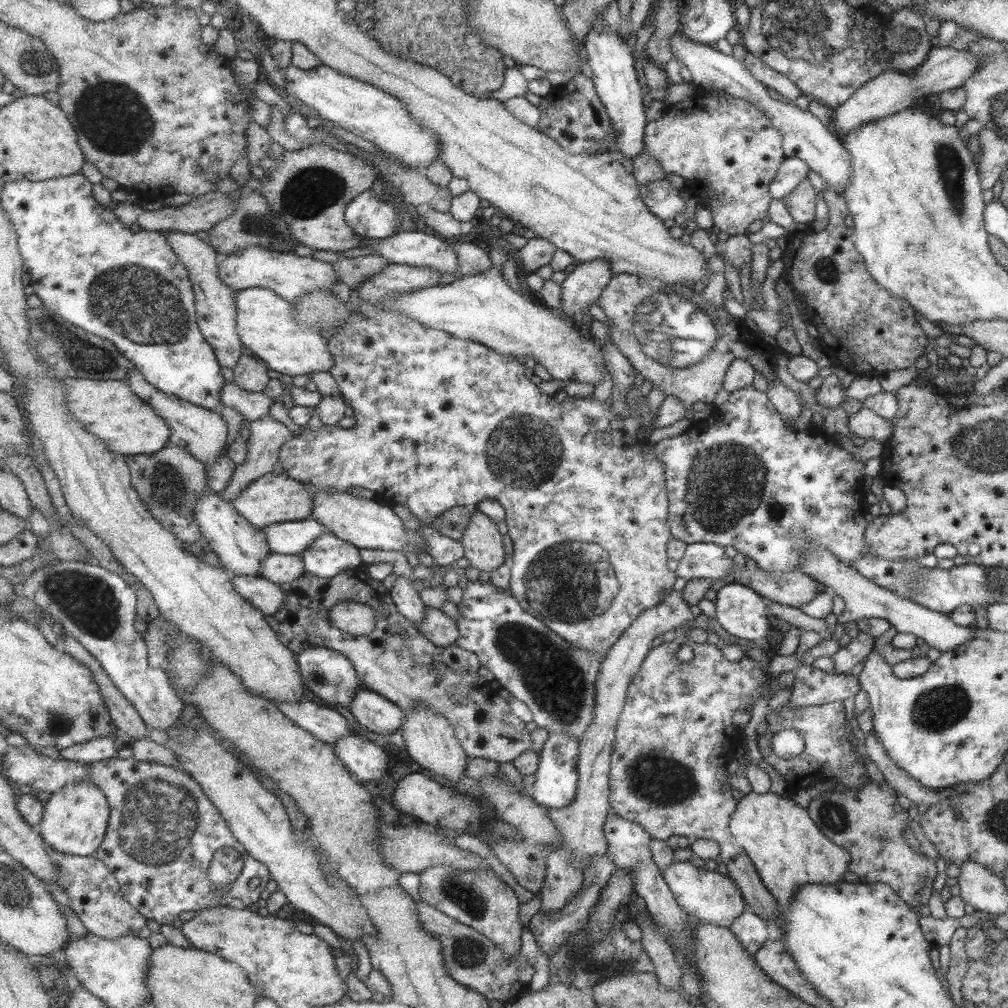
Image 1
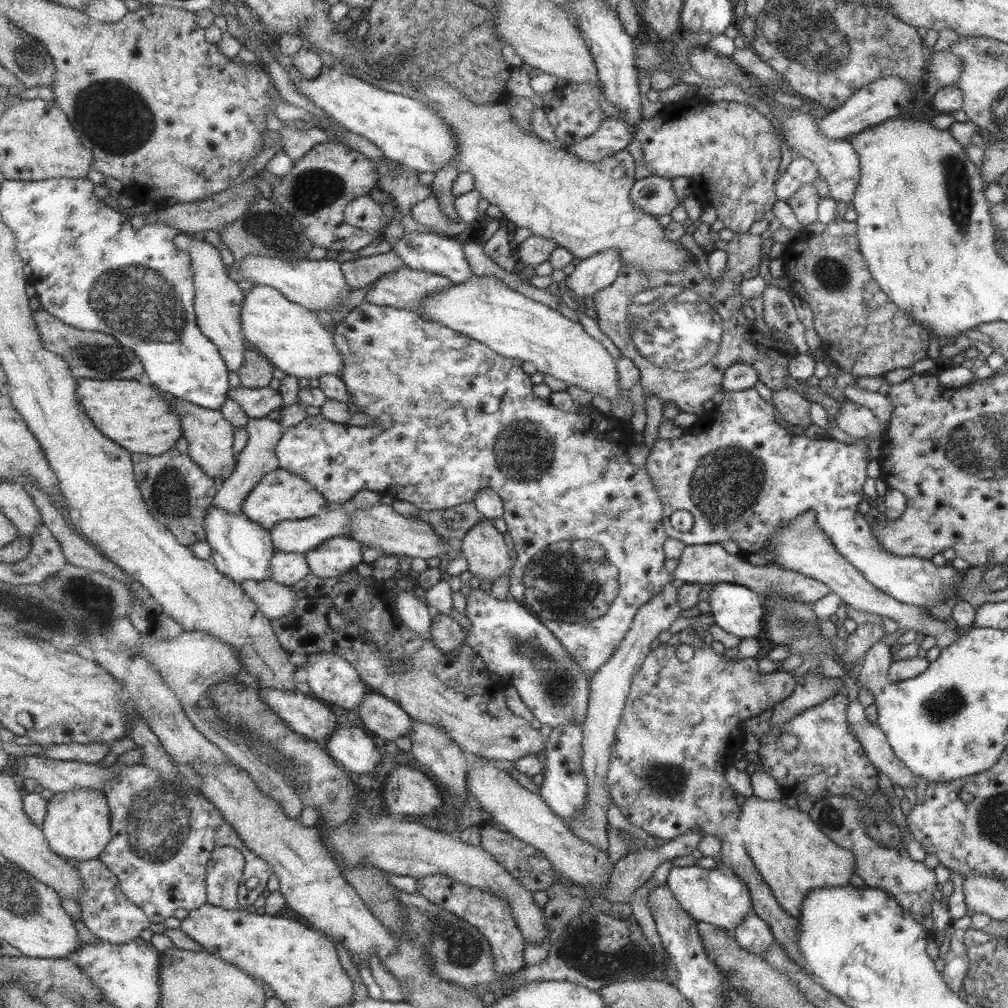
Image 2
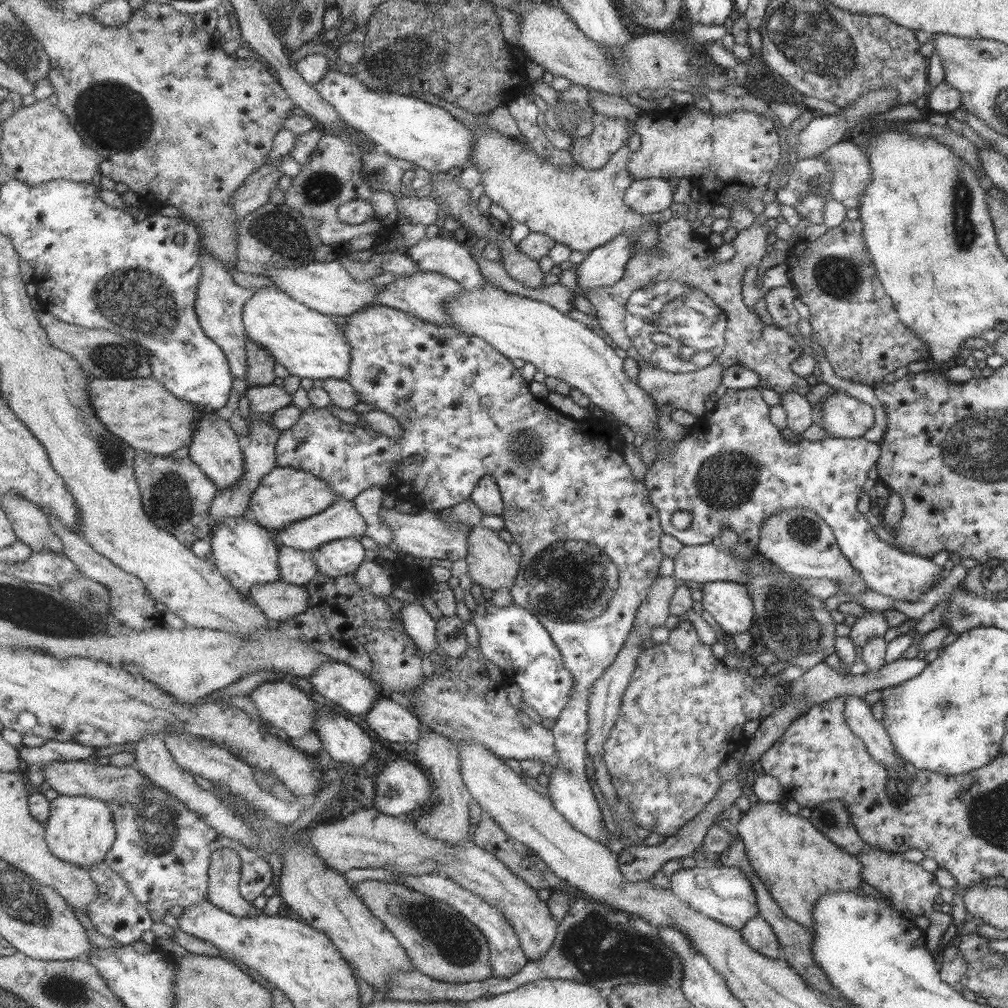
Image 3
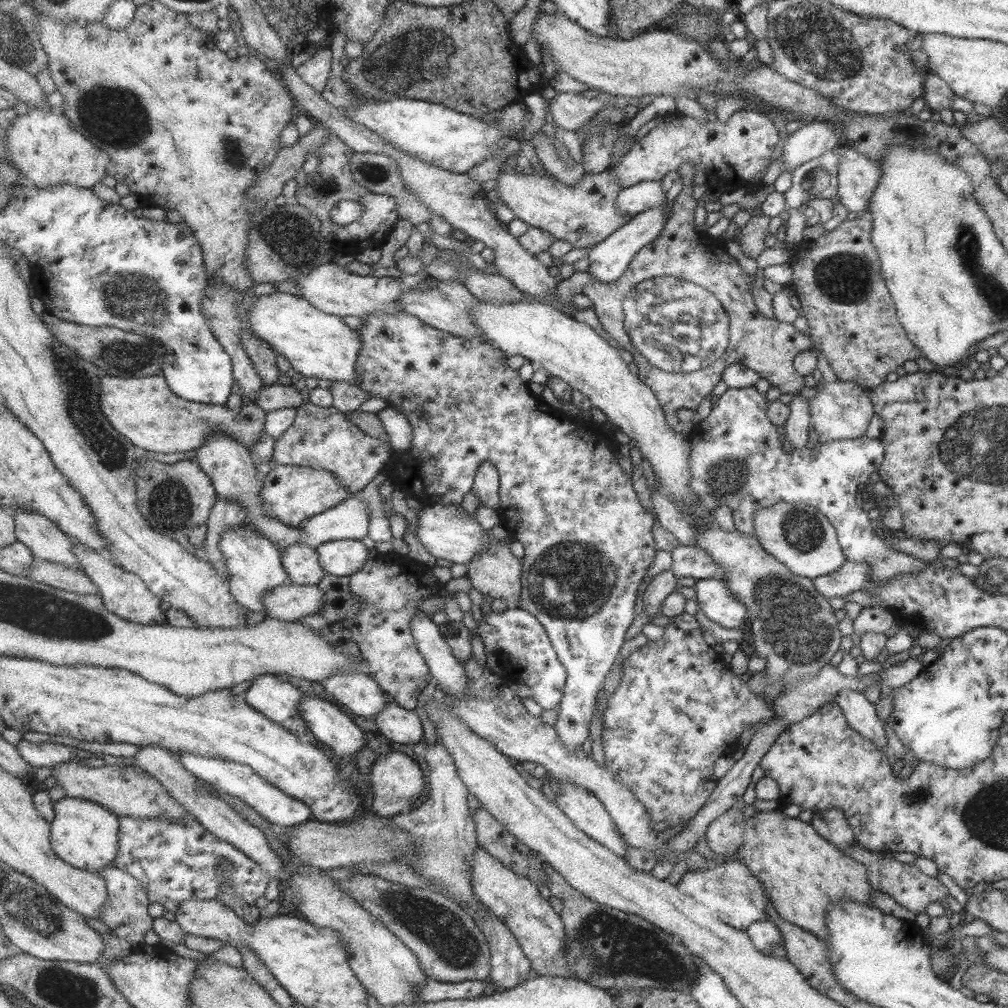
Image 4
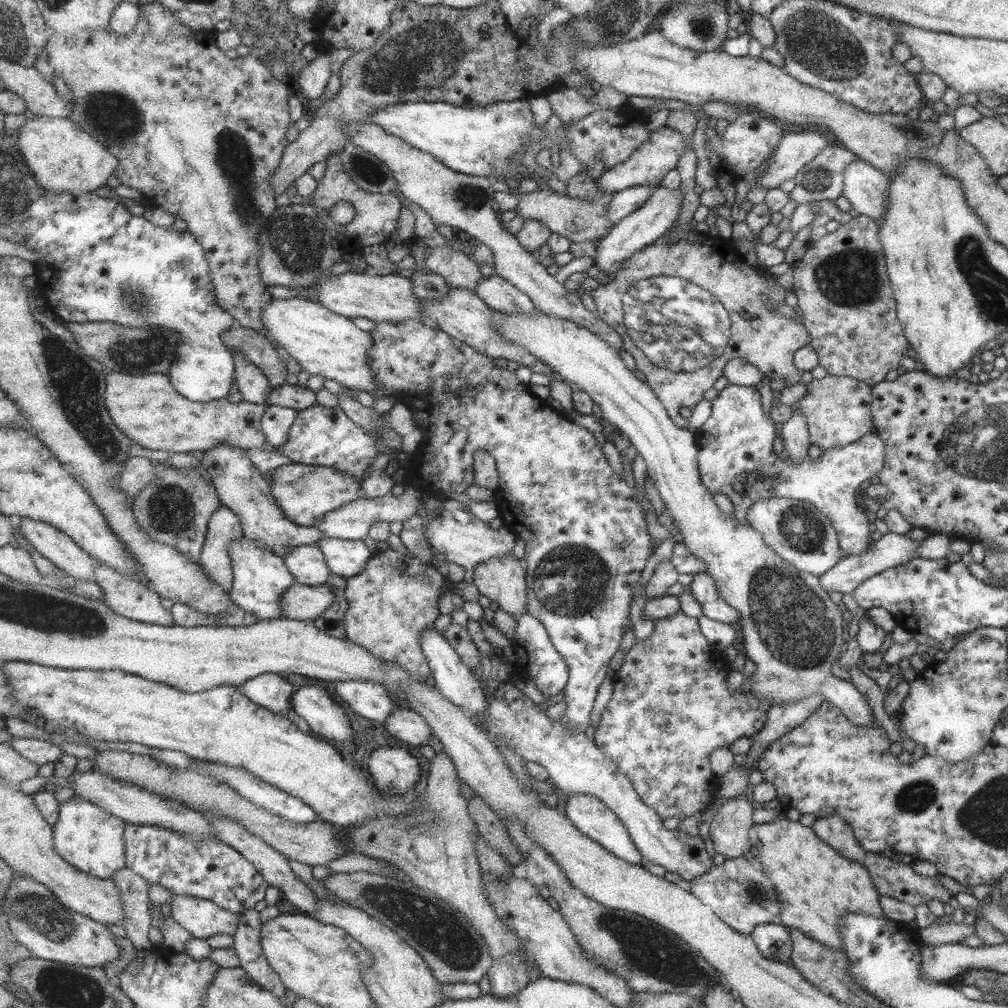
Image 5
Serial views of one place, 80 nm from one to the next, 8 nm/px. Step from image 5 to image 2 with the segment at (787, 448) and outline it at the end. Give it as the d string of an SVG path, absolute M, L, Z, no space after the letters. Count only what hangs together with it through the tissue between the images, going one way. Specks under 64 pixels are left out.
M790 387L772 391L771 402L787 425L807 428L811 424L808 416L810 402Z

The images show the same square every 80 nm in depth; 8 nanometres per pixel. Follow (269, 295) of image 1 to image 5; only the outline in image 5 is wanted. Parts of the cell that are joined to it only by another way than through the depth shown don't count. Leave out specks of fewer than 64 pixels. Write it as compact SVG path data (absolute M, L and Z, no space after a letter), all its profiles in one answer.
M291 297L287 299L271 299L261 315L266 335L282 346L293 357L300 368L312 376L324 376L327 380L334 380L343 387L358 390L371 390L378 387L373 369L368 361L368 352L373 344L370 332L360 330L353 324L351 318L331 312L321 303L312 298Z

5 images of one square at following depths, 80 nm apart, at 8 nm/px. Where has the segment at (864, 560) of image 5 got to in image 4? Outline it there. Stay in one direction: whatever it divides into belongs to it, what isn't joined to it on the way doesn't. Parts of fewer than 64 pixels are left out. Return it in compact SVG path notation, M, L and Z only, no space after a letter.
M846 560L839 570L834 570L829 574L812 578L812 584L815 585L821 596L829 598L844 597L854 590L859 590L867 581L868 562L851 562Z

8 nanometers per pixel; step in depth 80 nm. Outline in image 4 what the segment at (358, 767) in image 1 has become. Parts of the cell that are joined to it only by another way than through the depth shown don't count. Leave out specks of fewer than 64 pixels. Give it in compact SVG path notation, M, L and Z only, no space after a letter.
M312 695L302 702L301 710L316 741L333 749L335 755L353 757L367 746L363 730L351 720L350 713L336 702Z

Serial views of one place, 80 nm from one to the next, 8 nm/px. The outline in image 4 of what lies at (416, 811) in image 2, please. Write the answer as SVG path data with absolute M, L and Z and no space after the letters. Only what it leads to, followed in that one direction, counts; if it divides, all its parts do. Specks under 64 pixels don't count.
M401 752L387 754L385 758L377 760L374 764L373 786L375 788L373 788L371 811L388 818L409 811L409 808L419 800L419 796L425 792L425 784L427 784L419 764L407 754L401 754Z

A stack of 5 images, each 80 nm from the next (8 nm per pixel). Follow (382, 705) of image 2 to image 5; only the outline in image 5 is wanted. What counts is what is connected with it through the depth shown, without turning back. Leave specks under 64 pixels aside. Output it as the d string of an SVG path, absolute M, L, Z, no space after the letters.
M399 704L387 719L385 726L391 736L406 742L409 748L428 745L431 732L433 733L431 725L421 713Z

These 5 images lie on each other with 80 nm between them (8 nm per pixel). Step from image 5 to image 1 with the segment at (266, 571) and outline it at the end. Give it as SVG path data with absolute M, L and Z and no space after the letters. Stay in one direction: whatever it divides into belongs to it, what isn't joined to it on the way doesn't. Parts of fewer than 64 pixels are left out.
M205 491L196 500L196 521L204 538L221 557L223 568L233 576L261 576L261 567L272 552L262 529L255 528L241 513L225 500L220 493Z

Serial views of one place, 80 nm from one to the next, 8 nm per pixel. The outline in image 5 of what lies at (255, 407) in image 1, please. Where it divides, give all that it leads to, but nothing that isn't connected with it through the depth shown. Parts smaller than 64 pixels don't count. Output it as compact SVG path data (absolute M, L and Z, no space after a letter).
M285 383L283 386L274 388L266 400L268 406L285 406L293 408L298 412L311 408L316 404L316 391L311 390L306 385L293 385Z

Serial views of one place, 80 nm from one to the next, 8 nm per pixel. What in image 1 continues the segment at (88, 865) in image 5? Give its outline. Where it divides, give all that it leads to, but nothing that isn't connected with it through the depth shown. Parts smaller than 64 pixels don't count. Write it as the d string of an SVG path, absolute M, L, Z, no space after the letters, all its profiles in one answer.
M93 781L69 783L50 794L45 803L44 819L38 830L46 844L57 852L75 856L95 856L105 840L110 814L108 797L98 784Z

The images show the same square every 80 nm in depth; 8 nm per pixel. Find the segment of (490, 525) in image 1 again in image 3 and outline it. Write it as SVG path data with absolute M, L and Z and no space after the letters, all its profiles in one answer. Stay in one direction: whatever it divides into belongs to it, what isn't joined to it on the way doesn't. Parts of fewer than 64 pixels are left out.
M482 526L473 527L468 543L465 560L471 581L491 591L515 587L520 562L511 556L509 544L499 536L499 531Z

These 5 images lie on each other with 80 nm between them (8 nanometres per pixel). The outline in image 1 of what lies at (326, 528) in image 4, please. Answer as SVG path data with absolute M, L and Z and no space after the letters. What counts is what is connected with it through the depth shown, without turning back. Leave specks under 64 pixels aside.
M312 517L305 520L270 524L262 531L273 553L291 555L301 555L315 539L328 532L324 524Z

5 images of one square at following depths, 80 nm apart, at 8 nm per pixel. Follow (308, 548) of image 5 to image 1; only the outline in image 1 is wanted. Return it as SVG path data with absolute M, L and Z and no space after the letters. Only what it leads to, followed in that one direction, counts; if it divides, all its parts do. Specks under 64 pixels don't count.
M269 553L261 567L261 576L277 585L288 583L305 573L302 555Z

